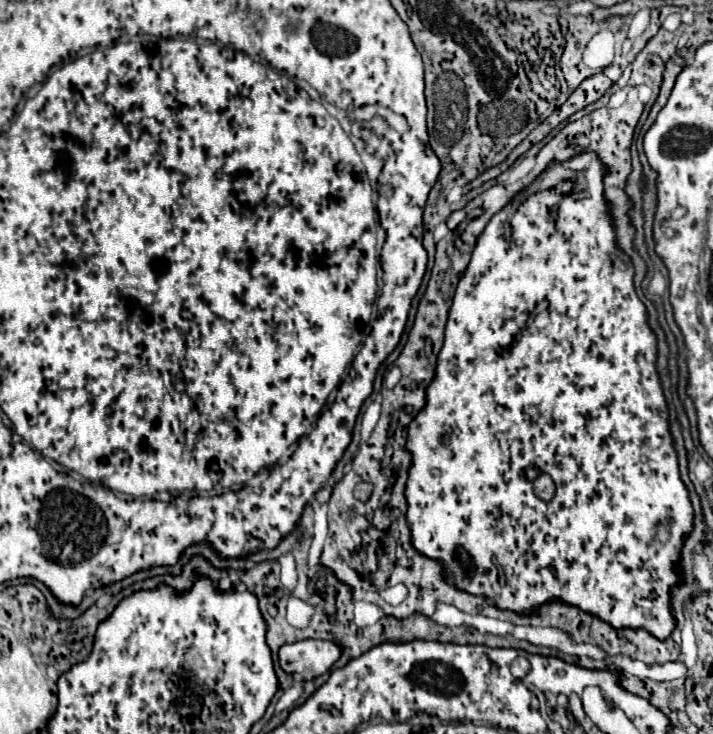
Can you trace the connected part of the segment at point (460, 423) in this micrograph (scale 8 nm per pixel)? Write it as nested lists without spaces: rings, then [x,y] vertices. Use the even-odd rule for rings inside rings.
[[[583,152],[561,166],[575,172],[573,178],[563,180],[551,190],[529,194],[519,206],[517,202],[507,204],[489,220],[483,234],[477,238],[473,258],[453,296],[445,328],[445,346],[437,358],[437,374],[427,388],[427,404],[409,428],[407,450],[413,454],[413,466],[405,490],[409,506],[407,522],[411,526],[413,546],[421,554],[441,560],[445,578],[451,578],[459,590],[493,600],[497,608],[533,612],[549,600],[561,600],[599,616],[613,628],[643,628],[655,638],[665,640],[669,636],[669,620],[673,620],[669,610],[669,588],[679,582],[679,574],[673,566],[679,560],[683,536],[691,532],[693,508],[687,488],[679,478],[677,454],[667,422],[667,402],[655,372],[657,342],[647,324],[645,306],[633,288],[633,264],[615,246],[609,216],[611,206],[603,200],[605,166],[595,152]],[[539,474],[549,474],[557,486],[557,492],[549,502],[543,502],[533,494],[533,480]]]

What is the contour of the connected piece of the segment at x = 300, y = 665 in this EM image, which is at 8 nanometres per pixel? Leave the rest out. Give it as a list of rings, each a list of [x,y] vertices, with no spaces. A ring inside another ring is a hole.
[[[303,640],[295,644],[285,644],[279,650],[279,664],[289,674],[301,674],[305,680],[313,680],[325,674],[341,656],[341,644],[331,640]]]

